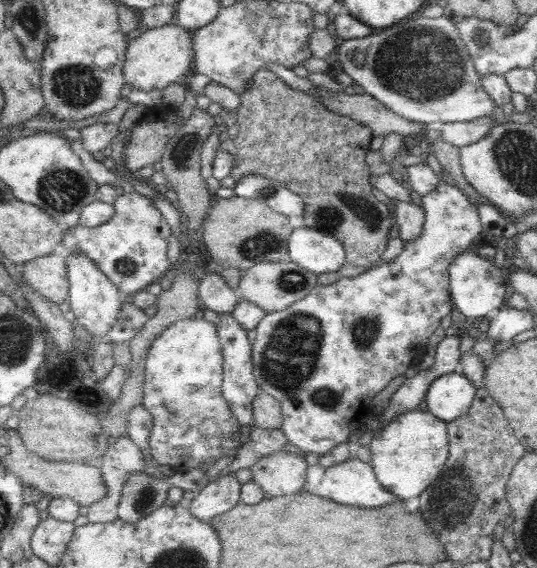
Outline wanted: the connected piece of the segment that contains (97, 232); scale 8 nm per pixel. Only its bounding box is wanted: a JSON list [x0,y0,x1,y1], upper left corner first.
[64,191,173,299]

